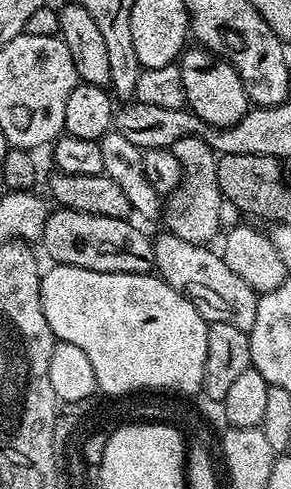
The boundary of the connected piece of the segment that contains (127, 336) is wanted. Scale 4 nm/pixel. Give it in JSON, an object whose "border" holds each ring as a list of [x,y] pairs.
{"border":[[[51,265],[42,272],[39,288],[41,289],[41,309],[45,313],[45,321],[49,321],[49,329],[55,334],[56,340],[69,345],[77,345],[77,349],[85,352],[89,357],[89,365],[93,365],[93,373],[97,377],[97,388],[107,395],[123,395],[126,391],[139,391],[142,387],[160,387],[163,391],[184,391],[191,395],[198,392],[203,385],[205,373],[205,345],[207,344],[208,322],[203,314],[177,289],[173,289],[159,278],[158,274],[148,273],[134,275],[133,273],[105,273],[104,271],[90,271],[80,267],[66,265]]]}

